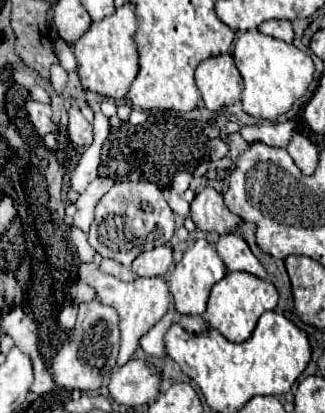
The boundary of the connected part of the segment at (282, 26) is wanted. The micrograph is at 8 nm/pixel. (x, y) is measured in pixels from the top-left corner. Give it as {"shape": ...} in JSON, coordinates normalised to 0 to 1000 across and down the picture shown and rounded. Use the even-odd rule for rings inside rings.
{"shape":[[[809,51],[797,61],[797,75],[815,85],[834,85],[846,94],[865,94],[877,104],[902,99],[902,65],[895,51]]]}

